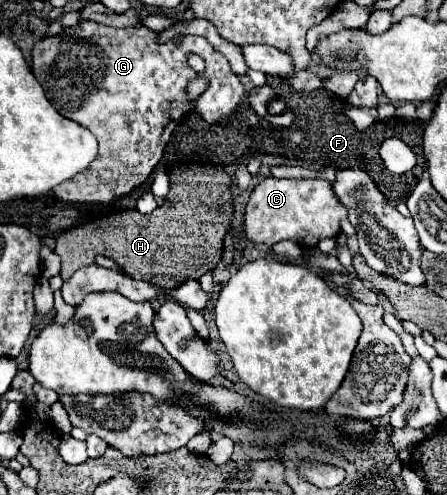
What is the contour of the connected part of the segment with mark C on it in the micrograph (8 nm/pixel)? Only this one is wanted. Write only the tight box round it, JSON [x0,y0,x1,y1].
[245,177,347,247]

